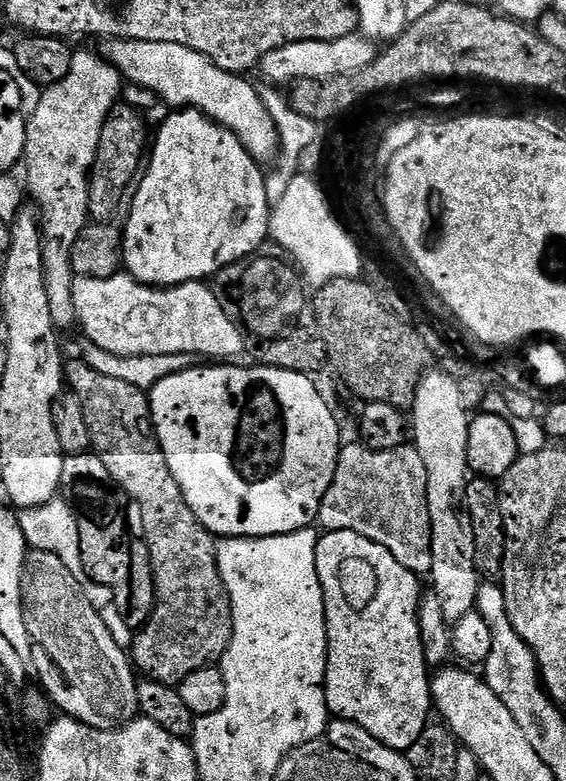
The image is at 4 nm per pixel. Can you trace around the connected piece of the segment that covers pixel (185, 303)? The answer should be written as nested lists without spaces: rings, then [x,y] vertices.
[[[121,274],[114,278],[82,278],[76,276],[74,278],[74,310],[76,311],[76,319],[78,321],[79,331],[84,331],[84,340],[87,343],[98,346],[102,350],[106,350],[110,354],[118,354],[119,356],[142,356],[144,354],[194,354],[197,358],[204,356],[213,356],[211,359],[216,362],[232,362],[246,352],[246,337],[242,331],[241,325],[235,319],[228,317],[228,312],[224,308],[219,295],[207,283],[195,280],[194,282],[186,282],[179,284],[173,288],[154,288],[146,284],[138,283],[133,276]]]

